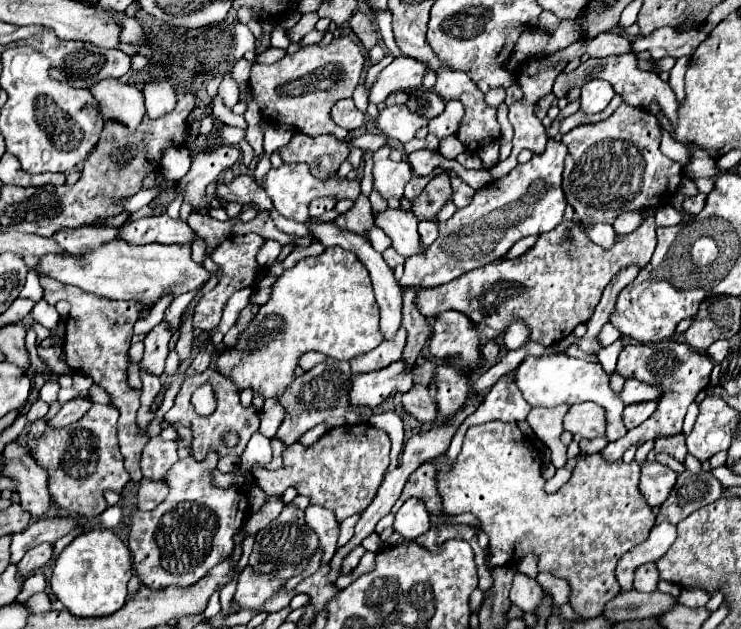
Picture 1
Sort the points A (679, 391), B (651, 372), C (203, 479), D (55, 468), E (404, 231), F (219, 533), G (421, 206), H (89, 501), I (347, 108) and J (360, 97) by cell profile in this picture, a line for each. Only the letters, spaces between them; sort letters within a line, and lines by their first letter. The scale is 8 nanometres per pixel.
A B
C F
D H
E
G
I
J

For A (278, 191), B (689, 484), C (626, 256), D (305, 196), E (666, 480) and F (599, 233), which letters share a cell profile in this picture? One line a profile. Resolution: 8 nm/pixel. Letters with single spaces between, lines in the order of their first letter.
A D
B
C
E
F

